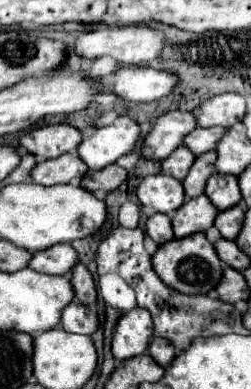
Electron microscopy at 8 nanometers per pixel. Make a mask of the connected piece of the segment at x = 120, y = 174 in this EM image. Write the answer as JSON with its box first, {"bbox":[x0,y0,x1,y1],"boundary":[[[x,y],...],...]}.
{"bbox":[81,165,127,191],"boundary":[[[109,165],[105,169],[99,171],[89,171],[81,185],[89,191],[97,191],[97,189],[105,189],[105,191],[115,191],[123,181],[127,179],[127,171],[119,165]]]}

